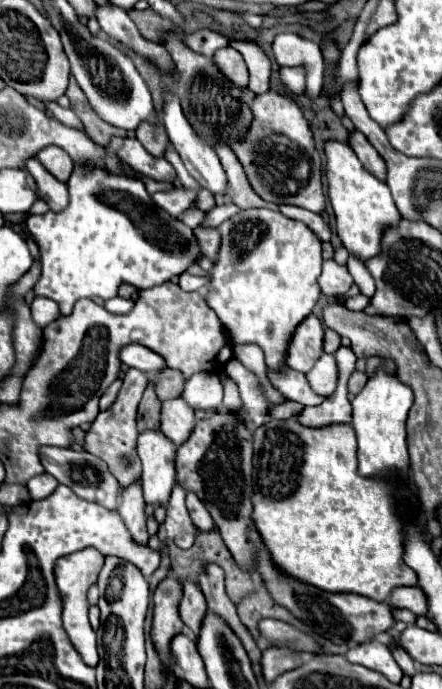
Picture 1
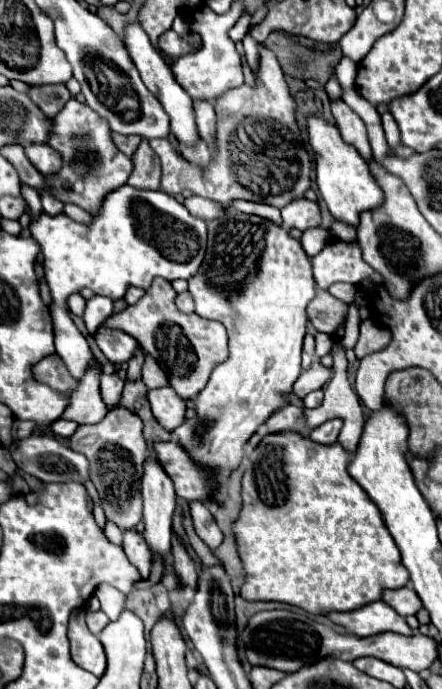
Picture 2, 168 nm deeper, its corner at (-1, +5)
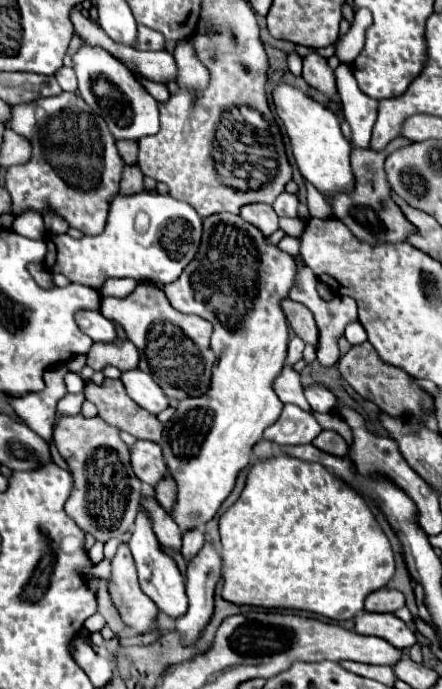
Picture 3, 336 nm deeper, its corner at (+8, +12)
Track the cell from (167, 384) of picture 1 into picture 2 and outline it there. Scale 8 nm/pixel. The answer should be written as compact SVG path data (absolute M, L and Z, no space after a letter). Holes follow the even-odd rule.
M145 355L145 363L143 363L143 369L141 369L141 379L149 389L167 385L167 375L161 371L161 367L157 365L157 361L151 355Z

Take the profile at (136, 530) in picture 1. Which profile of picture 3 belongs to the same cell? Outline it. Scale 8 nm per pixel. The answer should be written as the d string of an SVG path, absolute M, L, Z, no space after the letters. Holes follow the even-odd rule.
M120 542L118 552L112 558L112 578L108 590L124 624L132 628L134 634L146 634L152 630L152 620L156 618L158 608L142 592L132 552L124 542Z

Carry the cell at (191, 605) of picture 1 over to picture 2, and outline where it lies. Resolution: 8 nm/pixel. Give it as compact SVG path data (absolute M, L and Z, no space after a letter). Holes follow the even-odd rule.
M179 537L173 539L173 563L175 563L175 571L179 575L179 579L183 581L183 585L187 589L193 589L197 587L197 579L199 579L199 571L197 571L197 565L195 561L191 559L191 555L187 553L185 545L181 543Z

